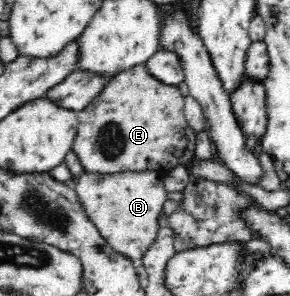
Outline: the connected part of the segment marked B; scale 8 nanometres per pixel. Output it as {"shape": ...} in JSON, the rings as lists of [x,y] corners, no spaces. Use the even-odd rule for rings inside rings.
{"shape":[[[84,168],[72,178],[72,185],[91,222],[113,249],[139,262],[160,229],[158,219],[167,200],[168,192],[158,172],[126,170],[103,174]]]}

